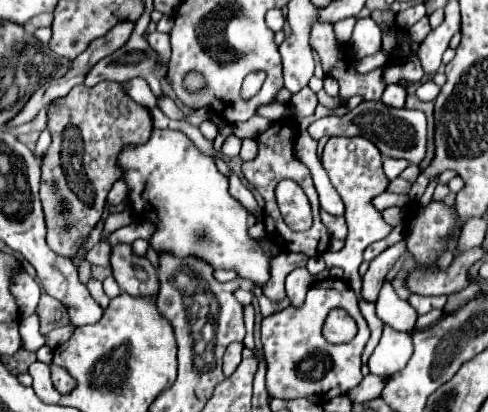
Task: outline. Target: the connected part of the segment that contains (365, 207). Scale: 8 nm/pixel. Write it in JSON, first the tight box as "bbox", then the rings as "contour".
{"bbox":[320,136,392,362],"contour":[[[332,136],[326,142],[326,146],[324,146],[320,164],[326,170],[334,190],[340,194],[340,198],[342,198],[342,202],[346,206],[346,224],[348,226],[348,238],[346,238],[344,248],[340,252],[326,252],[322,258],[324,258],[328,268],[334,268],[334,266],[342,268],[344,270],[344,280],[358,294],[362,316],[366,318],[366,322],[370,326],[370,332],[372,332],[372,336],[368,340],[368,346],[364,348],[364,356],[362,356],[362,360],[366,362],[368,356],[372,354],[372,350],[376,348],[378,340],[380,340],[382,322],[380,322],[380,318],[374,312],[374,302],[368,302],[368,300],[362,298],[362,278],[358,274],[358,266],[362,262],[362,252],[366,250],[366,246],[370,246],[372,242],[380,240],[382,236],[388,236],[390,230],[392,230],[382,220],[380,212],[372,206],[372,198],[386,190],[388,178],[386,178],[386,174],[382,170],[382,154],[380,154],[380,150],[372,142],[368,142],[366,138],[338,138],[338,136]]]}

